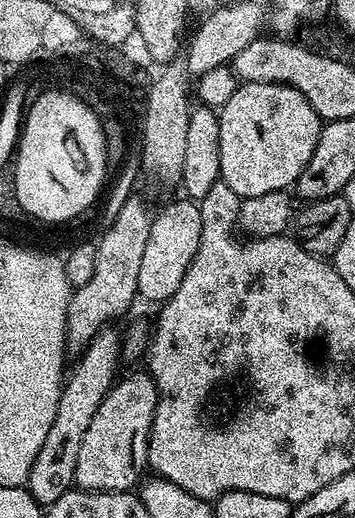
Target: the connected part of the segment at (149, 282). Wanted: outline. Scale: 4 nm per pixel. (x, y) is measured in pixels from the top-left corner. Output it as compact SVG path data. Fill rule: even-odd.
M179 198L173 204L157 211L150 226L150 239L142 254L142 266L138 270L138 296L143 300L163 302L170 299L182 283L194 254L198 254L198 242L202 234L202 214L195 200Z

